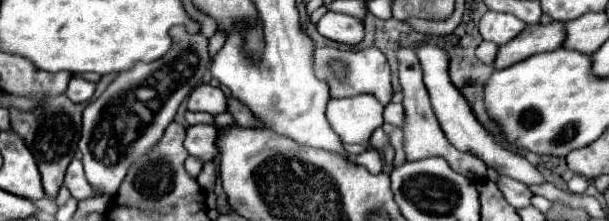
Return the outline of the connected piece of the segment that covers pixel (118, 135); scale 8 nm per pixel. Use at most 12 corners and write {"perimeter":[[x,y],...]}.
{"perimeter":[[208,37],[136,63],[84,109],[94,197],[114,197],[210,63]]}

